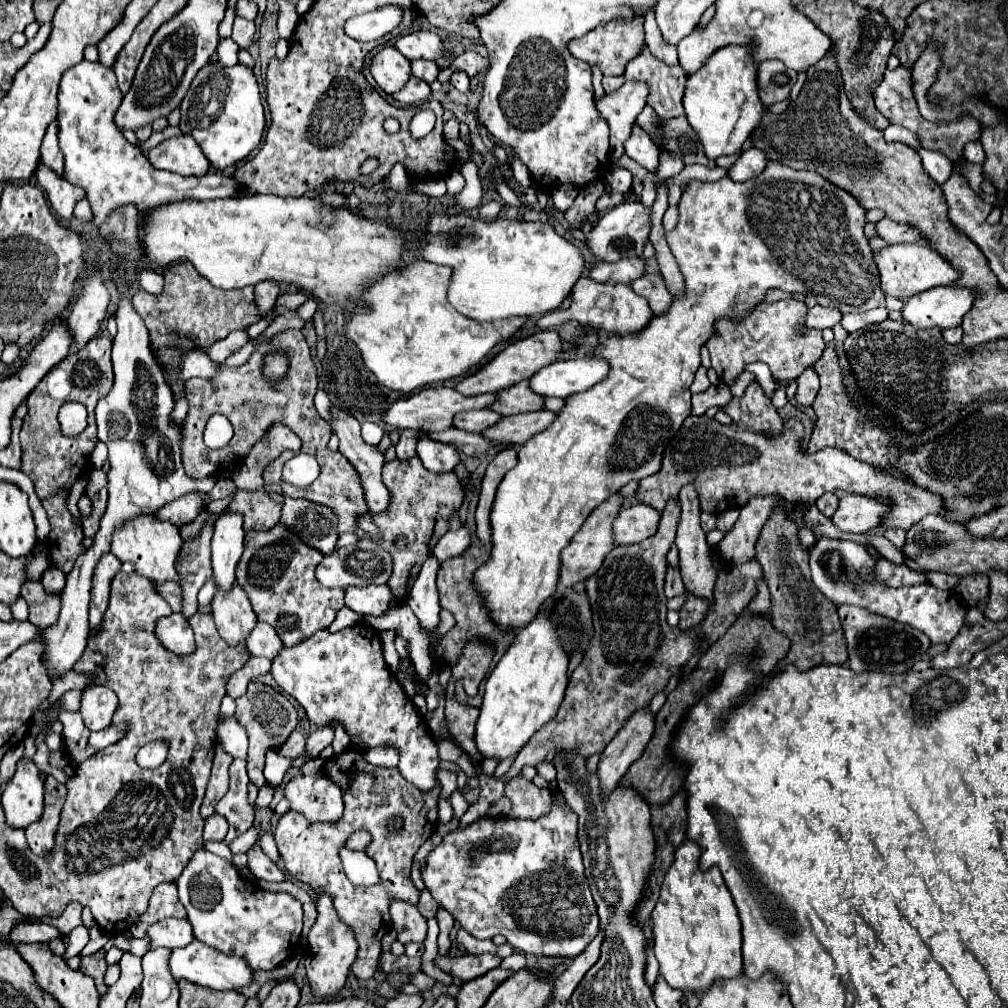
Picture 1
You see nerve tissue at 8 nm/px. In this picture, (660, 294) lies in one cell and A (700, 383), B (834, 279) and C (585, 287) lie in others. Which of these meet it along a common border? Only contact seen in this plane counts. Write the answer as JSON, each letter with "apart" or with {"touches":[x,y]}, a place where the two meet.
{"A":"apart","B":{"touches":[667,310]},"C":{"touches":[644,298]}}

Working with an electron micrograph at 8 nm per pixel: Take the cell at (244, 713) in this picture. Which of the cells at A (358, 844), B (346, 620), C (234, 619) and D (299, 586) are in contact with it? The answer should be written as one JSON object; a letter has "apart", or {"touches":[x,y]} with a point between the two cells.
{"A":"apart","B":"apart","C":"apart","D":"apart"}

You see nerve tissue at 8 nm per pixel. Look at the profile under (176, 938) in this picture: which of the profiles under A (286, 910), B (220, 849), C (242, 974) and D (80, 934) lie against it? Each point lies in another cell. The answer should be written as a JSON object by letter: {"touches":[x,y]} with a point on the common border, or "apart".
{"A":{"touches":[192,927]},"B":"apart","C":{"touches":[184,945]},"D":"apart"}

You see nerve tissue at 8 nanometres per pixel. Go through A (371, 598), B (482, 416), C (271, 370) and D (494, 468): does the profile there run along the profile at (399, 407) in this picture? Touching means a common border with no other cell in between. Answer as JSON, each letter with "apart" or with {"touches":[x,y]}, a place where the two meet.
{"A":"apart","B":{"touches":[468,410]},"C":"apart","D":"apart"}

